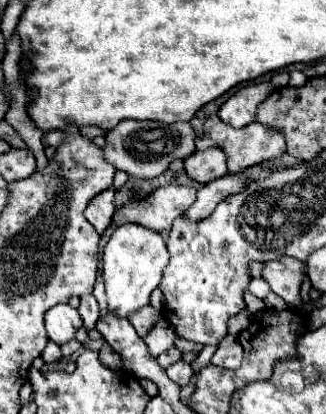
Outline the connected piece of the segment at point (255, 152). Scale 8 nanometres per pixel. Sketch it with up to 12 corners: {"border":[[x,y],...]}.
{"border":[[210,115],[196,149],[218,147],[228,173],[286,153],[284,135],[260,123],[234,129]]}

